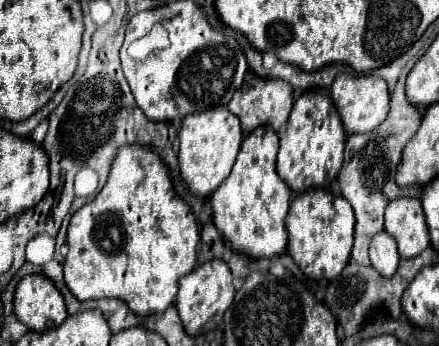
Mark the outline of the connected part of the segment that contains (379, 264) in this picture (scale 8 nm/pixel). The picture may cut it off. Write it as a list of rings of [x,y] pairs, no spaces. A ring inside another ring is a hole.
[[[378,233],[372,243],[370,243],[370,261],[372,267],[382,275],[382,277],[392,277],[398,269],[400,263],[400,255],[398,255],[398,247],[396,241],[386,233]]]

